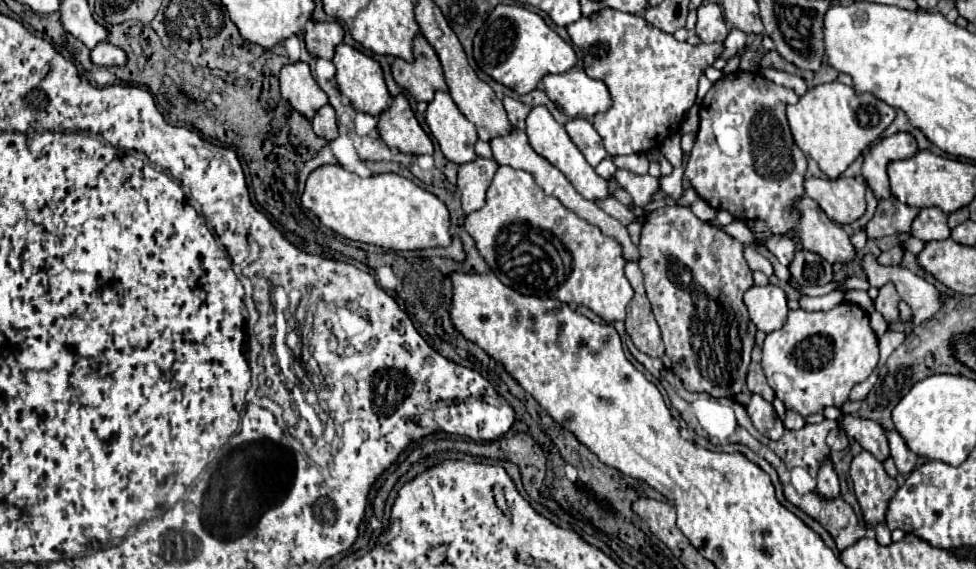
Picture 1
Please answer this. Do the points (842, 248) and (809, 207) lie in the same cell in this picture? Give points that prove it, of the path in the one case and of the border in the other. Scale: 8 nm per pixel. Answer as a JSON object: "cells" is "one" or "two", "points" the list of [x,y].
{"cells":"one","points":[[818,234]]}

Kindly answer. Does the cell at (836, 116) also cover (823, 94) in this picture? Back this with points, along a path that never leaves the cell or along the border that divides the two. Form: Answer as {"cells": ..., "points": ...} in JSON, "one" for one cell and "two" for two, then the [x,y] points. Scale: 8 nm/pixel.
{"cells":"one","points":[[831,105]]}

